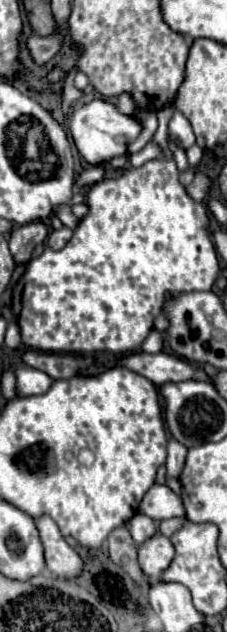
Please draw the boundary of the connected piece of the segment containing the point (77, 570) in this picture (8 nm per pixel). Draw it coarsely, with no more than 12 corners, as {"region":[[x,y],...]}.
{"region":[[52,517],[36,519],[46,567],[58,577],[82,573],[80,555]]}

